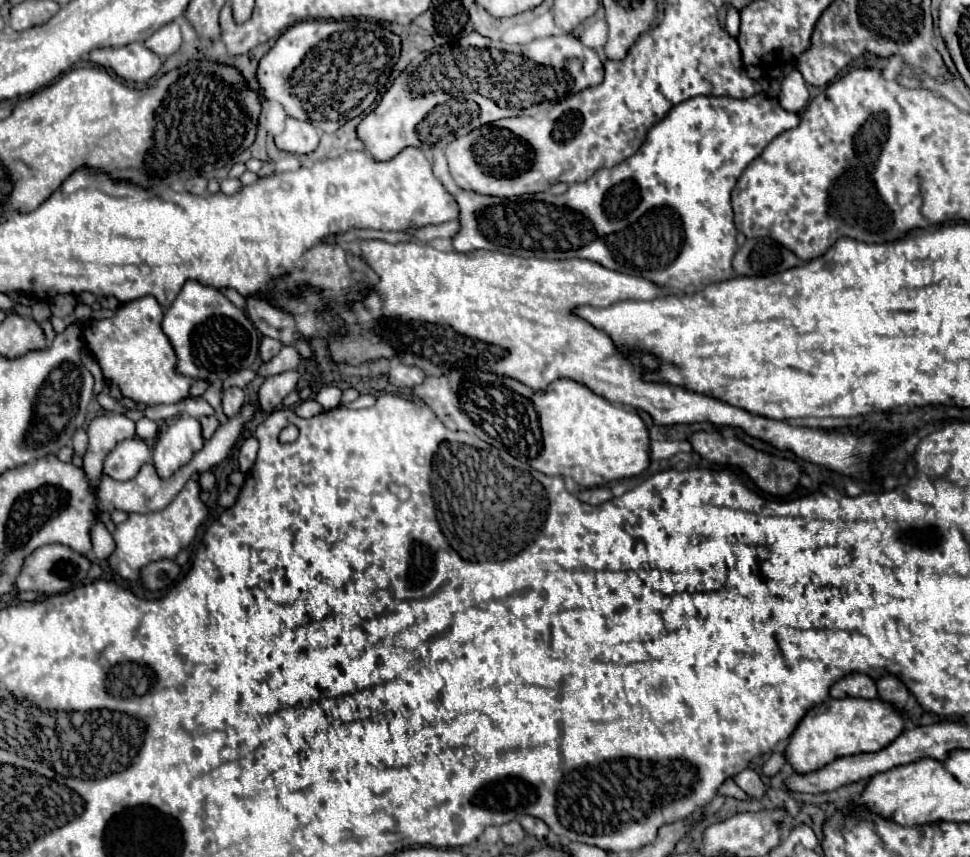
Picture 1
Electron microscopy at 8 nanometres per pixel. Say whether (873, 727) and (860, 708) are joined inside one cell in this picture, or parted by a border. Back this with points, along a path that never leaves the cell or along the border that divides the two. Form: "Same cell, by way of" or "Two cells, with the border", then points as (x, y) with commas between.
Same cell, by way of (869, 714)

